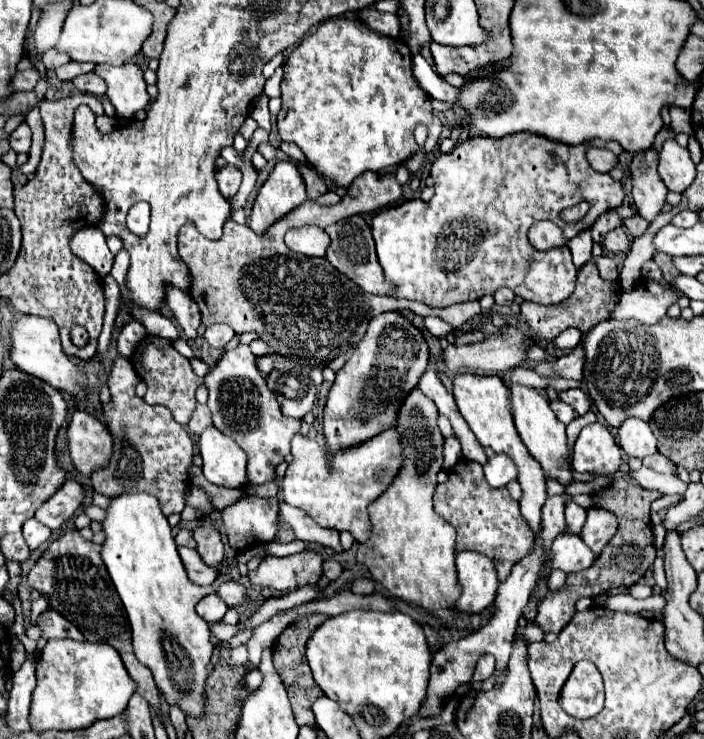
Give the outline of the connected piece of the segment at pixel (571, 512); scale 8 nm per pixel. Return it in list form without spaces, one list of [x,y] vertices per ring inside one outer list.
[[[570,501],[566,505],[566,529],[574,535],[580,533],[580,529],[584,527],[584,521],[586,521],[586,509],[582,509],[578,503]]]

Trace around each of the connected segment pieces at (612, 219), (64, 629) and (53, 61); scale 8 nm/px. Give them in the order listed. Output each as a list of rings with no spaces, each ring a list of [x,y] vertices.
[[[606,211],[606,213],[602,213],[600,217],[598,217],[598,221],[592,225],[591,236],[594,242],[599,243],[603,246],[605,235],[612,231],[612,229],[616,229],[616,227],[620,227],[622,225],[622,217],[616,213],[616,211]]]
[[[54,609],[42,611],[36,619],[36,625],[42,629],[42,639],[46,639],[46,641],[52,641],[52,639],[84,641],[84,635],[68,619],[64,619],[60,613],[56,613]]]
[[[48,49],[48,51],[44,51],[42,61],[44,61],[46,69],[50,71],[50,69],[56,69],[56,67],[60,67],[60,65],[68,63],[68,61],[70,61],[70,57],[68,57],[68,53],[60,53],[58,49]]]

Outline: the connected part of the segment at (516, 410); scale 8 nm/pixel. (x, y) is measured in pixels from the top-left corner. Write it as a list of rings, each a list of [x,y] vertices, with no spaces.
[[[512,385],[510,391],[512,391],[512,415],[514,415],[516,429],[522,437],[522,443],[528,447],[530,455],[540,463],[546,479],[554,479],[564,487],[570,485],[574,481],[572,477],[574,469],[570,465],[566,425],[560,425],[560,421],[556,419],[556,415],[548,405],[548,399],[540,395],[536,389],[524,387],[524,385]]]

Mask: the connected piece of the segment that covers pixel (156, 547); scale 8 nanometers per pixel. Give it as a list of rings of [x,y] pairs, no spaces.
[[[130,493],[112,499],[102,525],[106,533],[102,559],[124,603],[132,627],[136,659],[150,667],[156,687],[168,705],[180,707],[184,715],[200,717],[198,713],[204,711],[204,703],[200,705],[200,701],[204,701],[208,679],[206,667],[214,645],[208,623],[194,607],[202,597],[210,595],[216,585],[230,581],[230,577],[220,573],[208,587],[196,585],[188,579],[168,519],[160,511],[156,497],[148,493]]]

